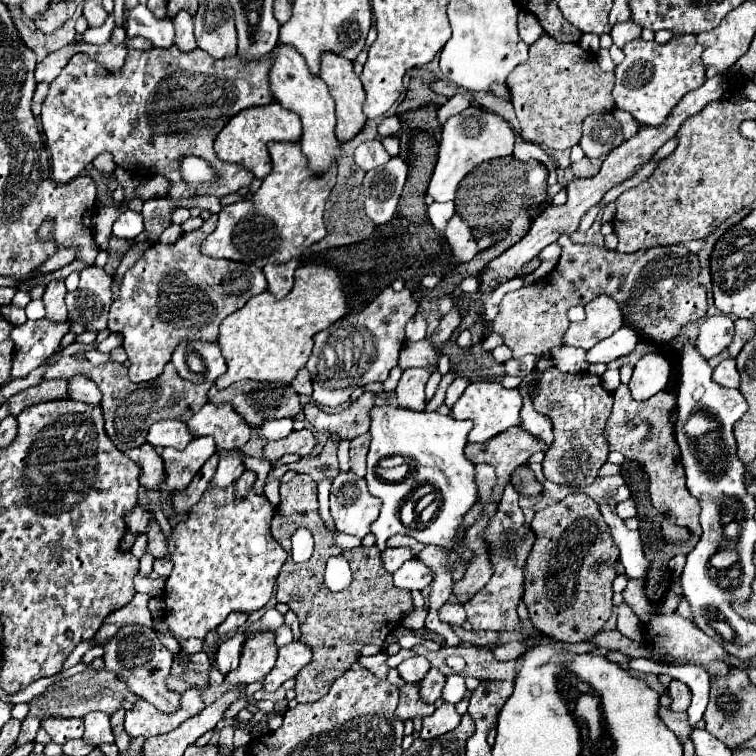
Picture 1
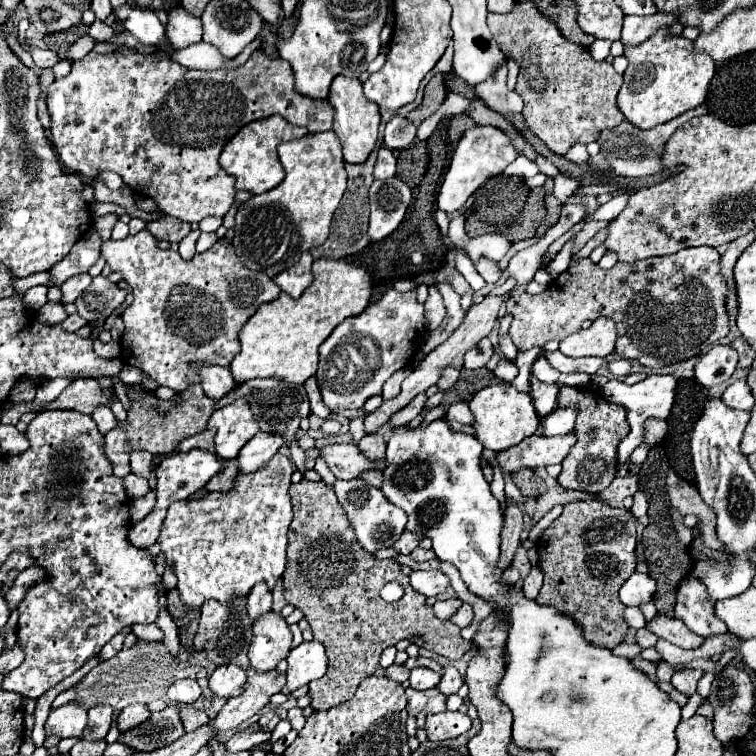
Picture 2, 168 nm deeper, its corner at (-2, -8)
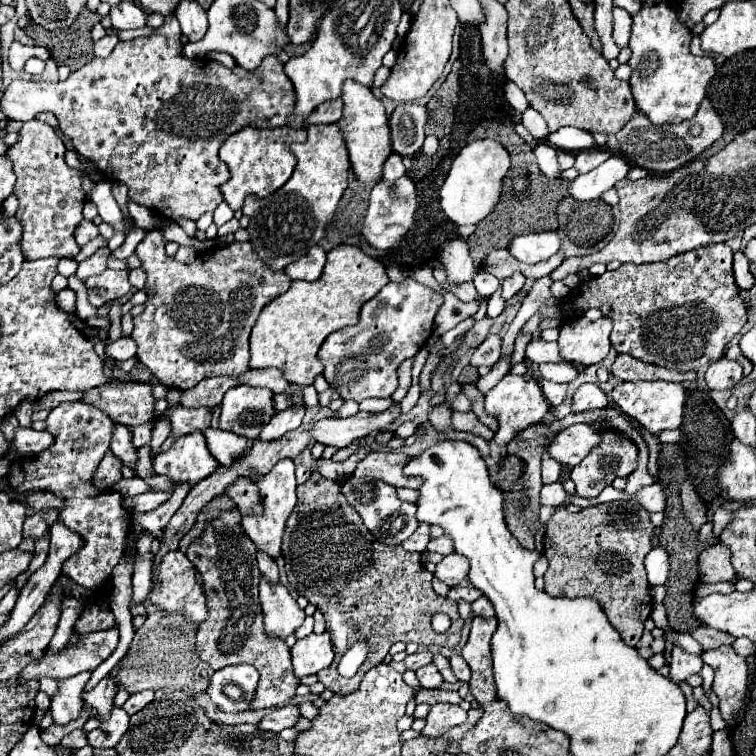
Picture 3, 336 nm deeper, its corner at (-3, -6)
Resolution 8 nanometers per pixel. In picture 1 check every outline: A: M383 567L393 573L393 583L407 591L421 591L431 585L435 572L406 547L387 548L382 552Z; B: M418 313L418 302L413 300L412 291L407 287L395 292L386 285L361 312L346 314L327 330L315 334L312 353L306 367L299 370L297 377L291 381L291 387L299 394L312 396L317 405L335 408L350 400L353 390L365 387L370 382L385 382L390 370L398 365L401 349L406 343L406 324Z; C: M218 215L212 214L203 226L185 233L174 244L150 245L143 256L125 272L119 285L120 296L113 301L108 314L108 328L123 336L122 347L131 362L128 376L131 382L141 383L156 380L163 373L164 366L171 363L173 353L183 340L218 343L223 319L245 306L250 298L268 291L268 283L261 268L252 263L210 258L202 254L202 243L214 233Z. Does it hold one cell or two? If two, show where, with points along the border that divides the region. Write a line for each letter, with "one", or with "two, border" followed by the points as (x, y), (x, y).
A: two, border (416, 557), (407, 560), (398, 569), (391, 572)
B: two, border (306, 366), (311, 380), (312, 395)
C: one

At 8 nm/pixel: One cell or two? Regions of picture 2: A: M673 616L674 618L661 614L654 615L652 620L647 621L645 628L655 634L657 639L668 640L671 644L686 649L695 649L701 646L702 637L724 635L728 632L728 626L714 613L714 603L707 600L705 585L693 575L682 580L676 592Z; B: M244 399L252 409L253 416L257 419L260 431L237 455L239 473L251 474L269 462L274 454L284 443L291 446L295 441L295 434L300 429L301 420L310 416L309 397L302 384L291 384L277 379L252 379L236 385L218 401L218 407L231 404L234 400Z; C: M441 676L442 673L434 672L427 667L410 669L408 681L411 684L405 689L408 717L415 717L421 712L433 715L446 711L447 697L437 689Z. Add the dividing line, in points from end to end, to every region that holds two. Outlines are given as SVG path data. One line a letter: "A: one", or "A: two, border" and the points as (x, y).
A: two, border (673, 618), (680, 619), (692, 631), (702, 636)
B: two, border (259, 431), (277, 434), (284, 442)
C: two, border (410, 687), (422, 690), (436, 687)

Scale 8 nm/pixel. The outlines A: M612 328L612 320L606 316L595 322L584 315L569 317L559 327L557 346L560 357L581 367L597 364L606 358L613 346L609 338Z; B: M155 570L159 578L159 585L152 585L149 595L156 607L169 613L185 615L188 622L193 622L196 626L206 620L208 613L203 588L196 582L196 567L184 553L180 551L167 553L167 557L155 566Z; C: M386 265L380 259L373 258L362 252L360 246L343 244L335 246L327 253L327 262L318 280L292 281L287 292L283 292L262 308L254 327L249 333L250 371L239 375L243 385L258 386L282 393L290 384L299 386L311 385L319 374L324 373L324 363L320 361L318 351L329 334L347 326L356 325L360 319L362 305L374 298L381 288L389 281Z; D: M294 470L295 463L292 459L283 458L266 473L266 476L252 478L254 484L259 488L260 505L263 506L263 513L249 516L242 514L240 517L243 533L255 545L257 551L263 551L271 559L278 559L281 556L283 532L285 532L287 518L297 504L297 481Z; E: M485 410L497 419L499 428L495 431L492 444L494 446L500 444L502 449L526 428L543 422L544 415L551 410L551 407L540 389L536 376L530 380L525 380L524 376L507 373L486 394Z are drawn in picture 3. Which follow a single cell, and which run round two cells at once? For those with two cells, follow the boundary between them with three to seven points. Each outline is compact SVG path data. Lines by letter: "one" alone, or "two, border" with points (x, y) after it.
A: one
B: one
C: two, border (250, 369), (277, 367), (291, 382)
D: one
E: one

